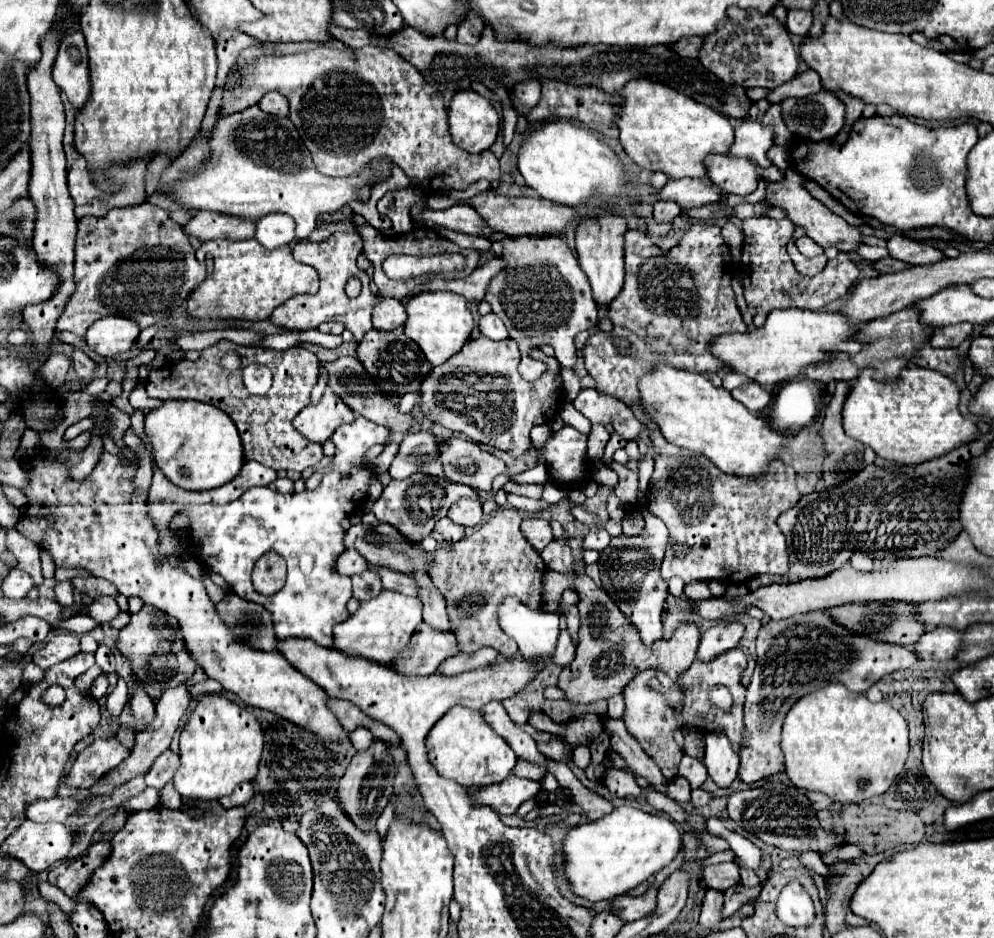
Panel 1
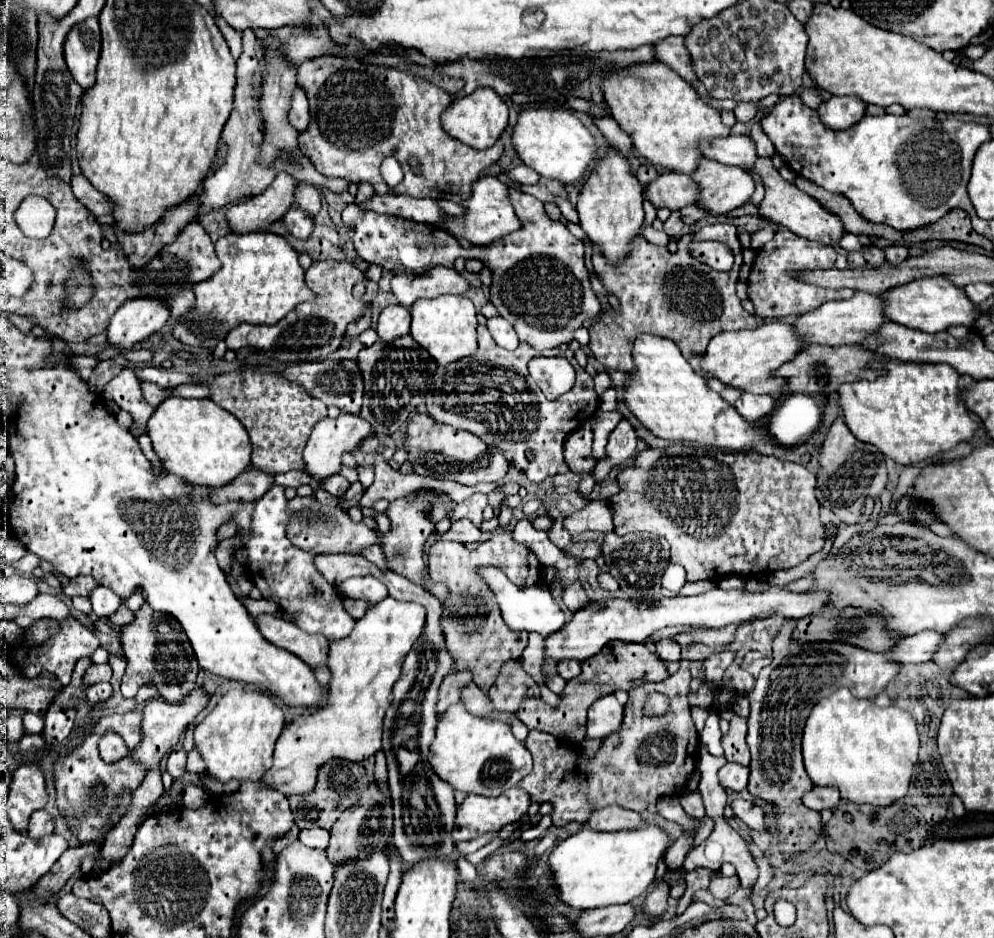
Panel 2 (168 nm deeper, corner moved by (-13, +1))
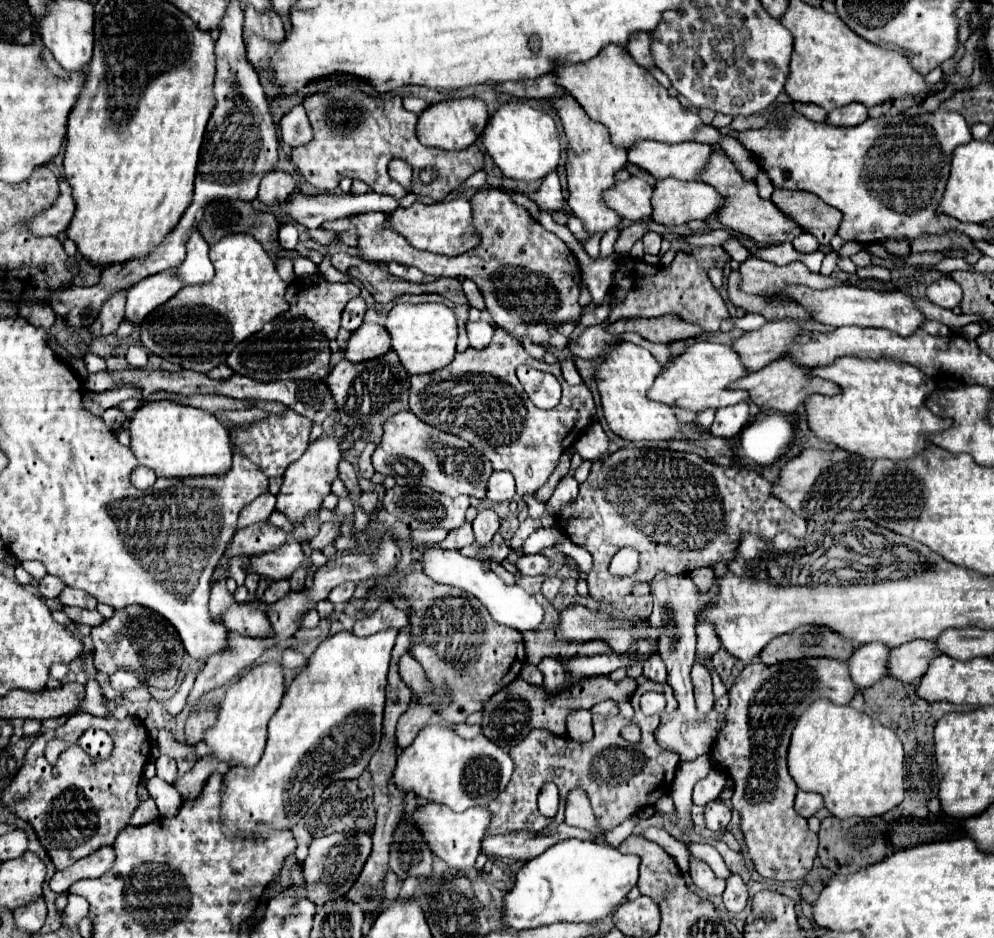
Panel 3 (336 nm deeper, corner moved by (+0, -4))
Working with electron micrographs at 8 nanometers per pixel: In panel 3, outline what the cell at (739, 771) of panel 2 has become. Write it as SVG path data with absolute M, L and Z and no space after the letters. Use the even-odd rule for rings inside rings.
M712 770L706 778L696 782L694 792L692 792L692 802L698 806L706 806L708 802L718 798L718 794L724 790L724 786L726 786L726 776L718 770Z

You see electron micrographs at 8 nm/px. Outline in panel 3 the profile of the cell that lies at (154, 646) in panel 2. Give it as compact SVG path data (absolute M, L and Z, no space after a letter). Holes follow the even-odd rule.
M132 604L122 610L114 610L114 616L92 628L94 640L94 666L100 672L114 674L118 670L148 674L148 672L166 672L170 668L180 668L184 656L182 640L176 628L152 610Z

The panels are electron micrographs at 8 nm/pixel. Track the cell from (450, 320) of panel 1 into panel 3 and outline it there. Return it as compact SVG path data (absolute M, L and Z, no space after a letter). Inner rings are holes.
M396 304L384 328L392 336L392 350L400 356L408 374L432 374L450 364L456 352L456 318L444 304Z

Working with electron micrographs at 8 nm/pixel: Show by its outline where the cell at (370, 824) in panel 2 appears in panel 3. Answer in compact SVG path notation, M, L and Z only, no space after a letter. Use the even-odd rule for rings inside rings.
M330 834L318 840L312 840L308 846L308 858L302 864L304 888L308 900L314 900L314 906L324 906L328 900L346 896L352 884L358 880L366 858L372 852L372 838L368 834Z

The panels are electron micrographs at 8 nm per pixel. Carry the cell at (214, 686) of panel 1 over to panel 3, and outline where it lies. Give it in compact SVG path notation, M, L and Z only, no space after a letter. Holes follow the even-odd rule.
M119 670L110 676L110 684L112 688L120 692L126 689L137 688L141 685L141 682L135 675L130 675L134 673Z

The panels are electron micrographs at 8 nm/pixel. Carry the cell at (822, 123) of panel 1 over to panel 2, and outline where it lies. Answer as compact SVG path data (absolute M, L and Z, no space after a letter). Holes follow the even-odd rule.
M831 97L817 109L821 123L833 131L845 131L853 127L865 115L867 103L857 97Z

